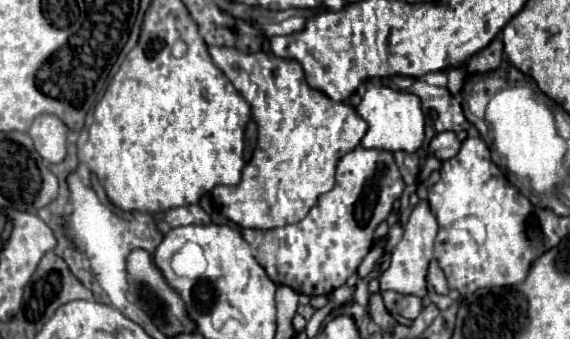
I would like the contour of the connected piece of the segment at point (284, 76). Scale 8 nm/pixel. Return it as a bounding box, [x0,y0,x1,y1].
[210,47,368,229]

